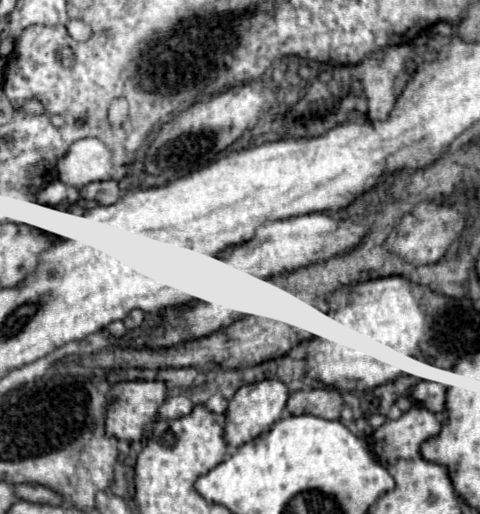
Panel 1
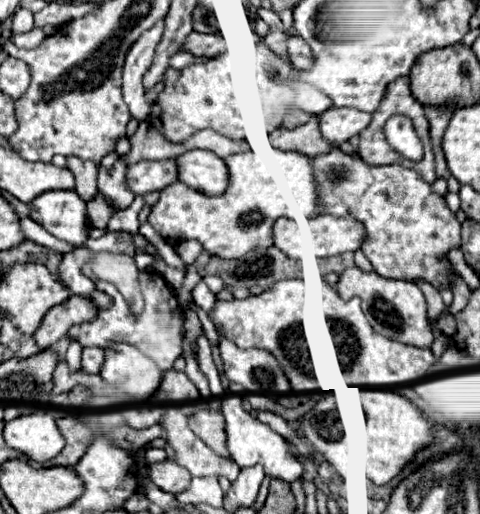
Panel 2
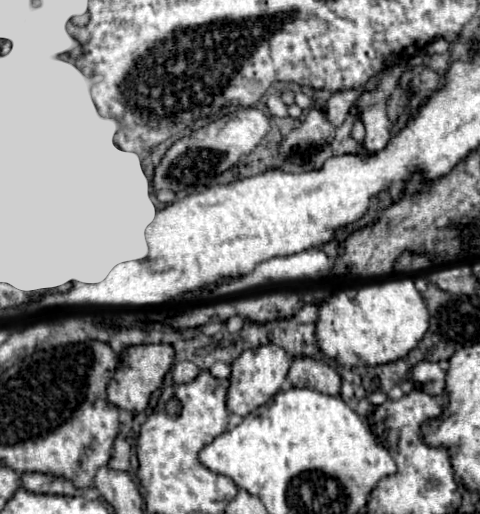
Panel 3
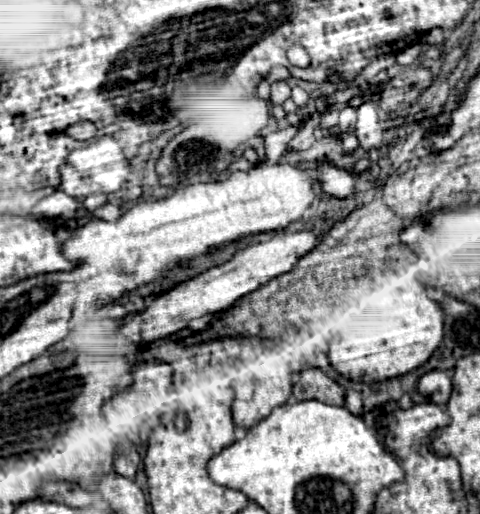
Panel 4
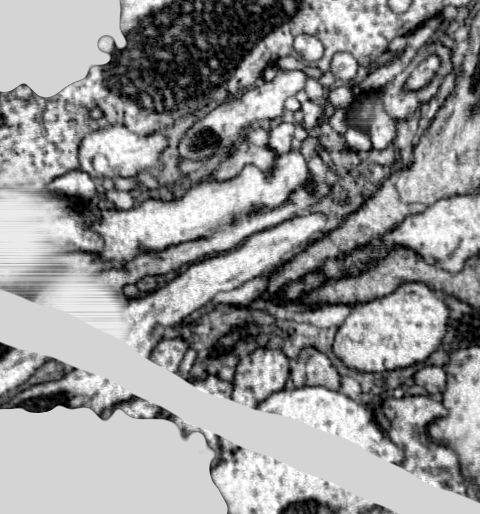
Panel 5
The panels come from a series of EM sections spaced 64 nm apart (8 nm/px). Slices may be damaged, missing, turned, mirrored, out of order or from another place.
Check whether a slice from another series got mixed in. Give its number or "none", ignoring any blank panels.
2

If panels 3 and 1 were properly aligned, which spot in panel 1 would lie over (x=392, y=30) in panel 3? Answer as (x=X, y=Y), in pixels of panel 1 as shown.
(x=395, y=10)

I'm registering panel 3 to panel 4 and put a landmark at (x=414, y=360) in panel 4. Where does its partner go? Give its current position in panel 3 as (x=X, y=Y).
(x=406, y=350)

